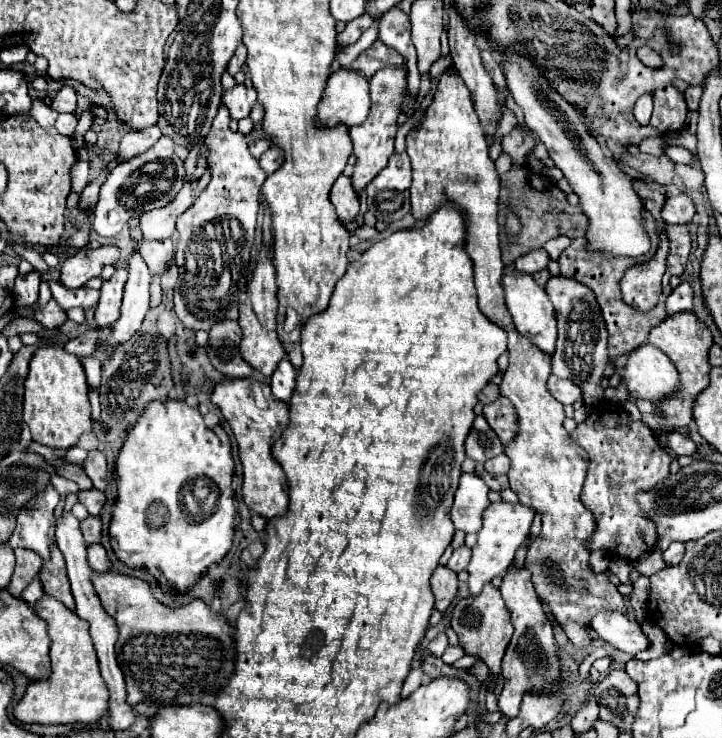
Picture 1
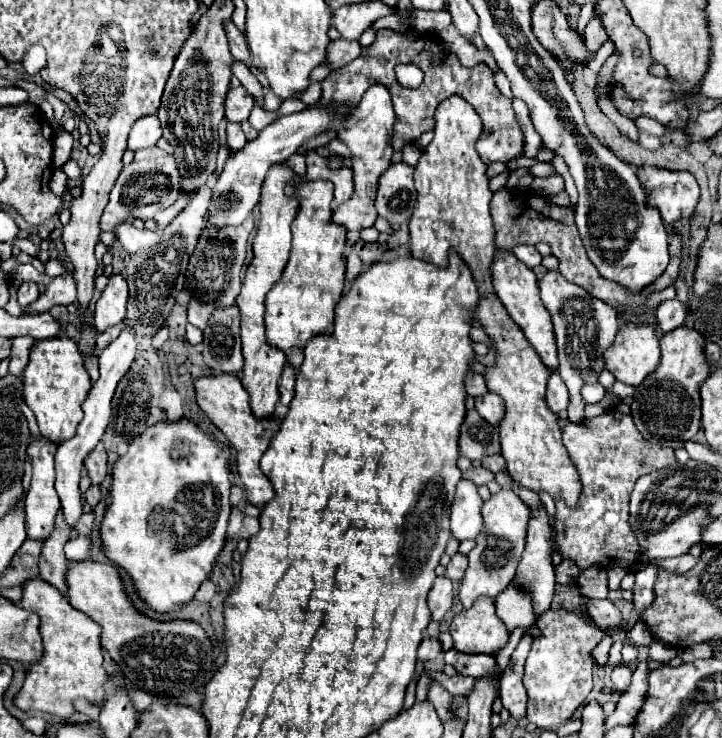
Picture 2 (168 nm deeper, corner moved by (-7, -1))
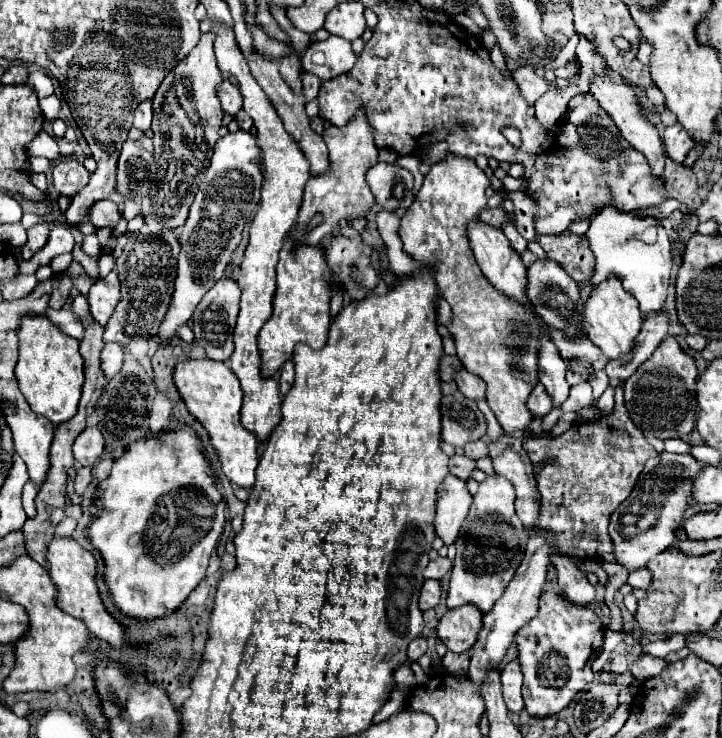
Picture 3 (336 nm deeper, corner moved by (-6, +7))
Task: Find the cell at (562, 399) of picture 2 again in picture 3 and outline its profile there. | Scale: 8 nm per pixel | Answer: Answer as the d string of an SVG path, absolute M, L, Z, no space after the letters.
M537 384L533 388L533 392L531 392L531 396L529 396L529 400L525 404L527 404L529 412L533 412L533 418L543 418L553 408L551 398L547 396L547 392L545 392L545 388L541 384Z

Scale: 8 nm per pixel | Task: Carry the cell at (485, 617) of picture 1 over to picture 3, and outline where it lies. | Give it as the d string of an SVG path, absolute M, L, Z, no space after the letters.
M465 604L443 614L437 626L437 636L451 652L467 652L473 646L481 624L483 614L477 612L473 604Z

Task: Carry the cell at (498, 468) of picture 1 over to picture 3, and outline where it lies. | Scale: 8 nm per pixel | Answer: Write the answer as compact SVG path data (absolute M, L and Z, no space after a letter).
M477 440L477 442L473 442L473 444L467 444L465 450L463 450L463 454L469 456L469 458L473 458L473 460L485 458L485 456L487 456L487 446L485 446L483 440Z

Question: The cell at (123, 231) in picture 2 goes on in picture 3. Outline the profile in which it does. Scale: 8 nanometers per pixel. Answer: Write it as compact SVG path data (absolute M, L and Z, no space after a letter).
M109 198L105 200L97 200L97 204L93 204L93 208L89 208L89 222L95 228L103 228L103 226L115 226L119 222L121 214L117 210L117 204Z

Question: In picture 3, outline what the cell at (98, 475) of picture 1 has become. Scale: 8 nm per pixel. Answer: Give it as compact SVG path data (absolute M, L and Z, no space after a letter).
M85 428L73 442L73 456L81 466L93 466L103 452L103 436L99 428Z

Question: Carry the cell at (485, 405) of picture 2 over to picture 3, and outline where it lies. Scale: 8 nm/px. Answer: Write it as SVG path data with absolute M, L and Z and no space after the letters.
M461 368L461 372L457 372L455 382L457 382L457 388L461 390L461 394L469 396L471 400L485 400L485 382L479 376Z

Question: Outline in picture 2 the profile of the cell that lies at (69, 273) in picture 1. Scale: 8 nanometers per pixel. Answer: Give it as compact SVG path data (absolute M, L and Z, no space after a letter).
M68 270L60 276L56 276L50 286L46 288L46 292L34 302L30 304L24 312L34 312L34 314L40 314L40 312L48 312L52 306L56 304L72 304L74 302L74 296L76 296L76 286L74 286L74 272Z

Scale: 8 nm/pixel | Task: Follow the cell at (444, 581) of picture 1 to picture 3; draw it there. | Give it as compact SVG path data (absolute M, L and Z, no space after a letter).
M425 580L421 586L421 596L419 596L419 608L429 610L435 608L441 600L441 586L437 580Z

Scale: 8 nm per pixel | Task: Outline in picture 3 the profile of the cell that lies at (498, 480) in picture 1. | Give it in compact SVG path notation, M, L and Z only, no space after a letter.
M453 454L449 458L449 472L455 474L457 478L467 482L467 478L471 476L473 470L475 470L475 460L471 460L471 458L463 456L463 454Z

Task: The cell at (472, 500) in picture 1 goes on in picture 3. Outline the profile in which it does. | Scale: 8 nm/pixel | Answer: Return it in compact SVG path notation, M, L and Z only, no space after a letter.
M447 476L437 490L437 514L435 514L435 534L445 542L445 546L457 540L459 528L467 518L471 506L471 494L467 484L457 476Z

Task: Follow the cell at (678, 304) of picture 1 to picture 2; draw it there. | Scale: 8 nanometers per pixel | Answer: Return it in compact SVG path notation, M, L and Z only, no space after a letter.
M676 298L666 300L656 308L656 318L658 318L658 326L662 332L670 332L670 330L682 326L686 316L688 316L688 308Z

